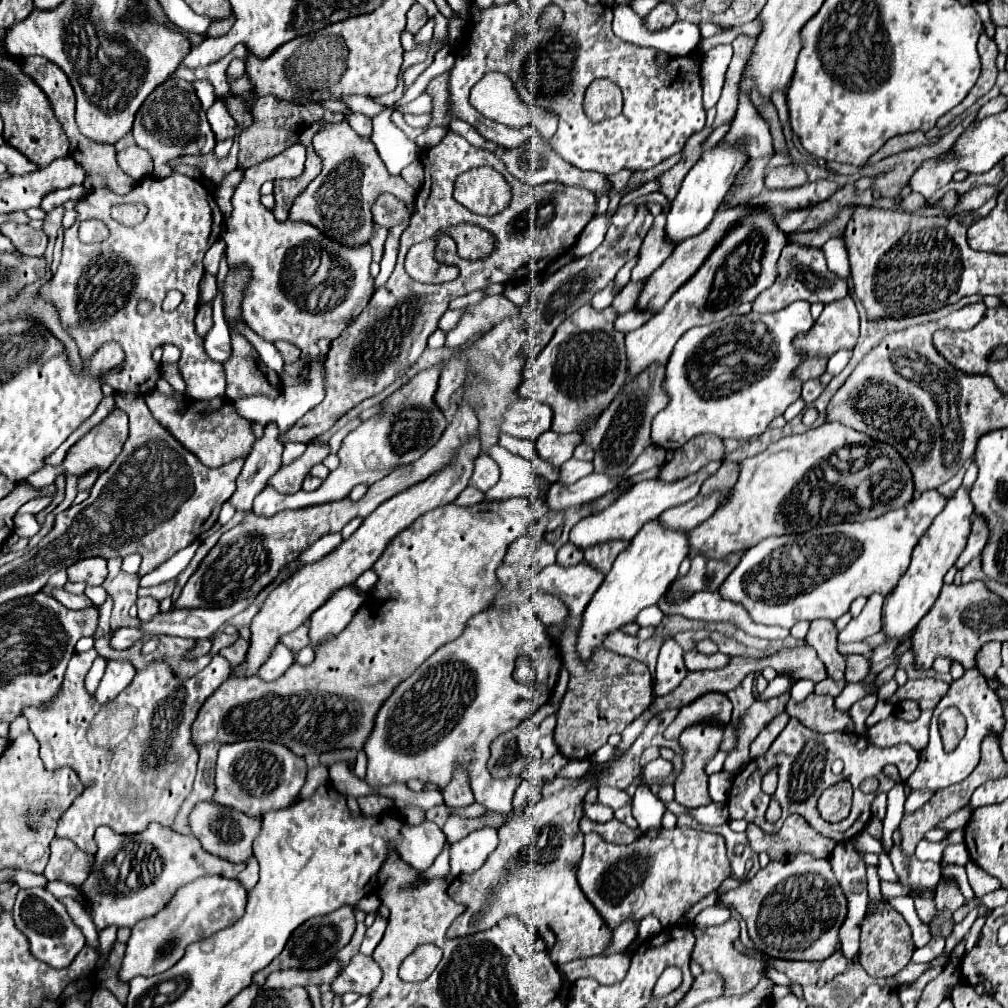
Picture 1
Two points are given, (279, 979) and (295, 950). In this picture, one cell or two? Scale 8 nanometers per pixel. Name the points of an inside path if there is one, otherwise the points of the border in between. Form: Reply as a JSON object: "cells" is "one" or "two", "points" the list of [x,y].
{"cells":"two","points":[[263,987],[267,977],[272,972],[285,969],[317,970],[327,967],[329,963],[333,963],[337,959]]}

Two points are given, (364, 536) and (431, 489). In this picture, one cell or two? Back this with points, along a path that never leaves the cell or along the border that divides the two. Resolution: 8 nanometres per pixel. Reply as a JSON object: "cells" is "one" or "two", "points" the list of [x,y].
{"cells":"one","points":[[375,528]]}

